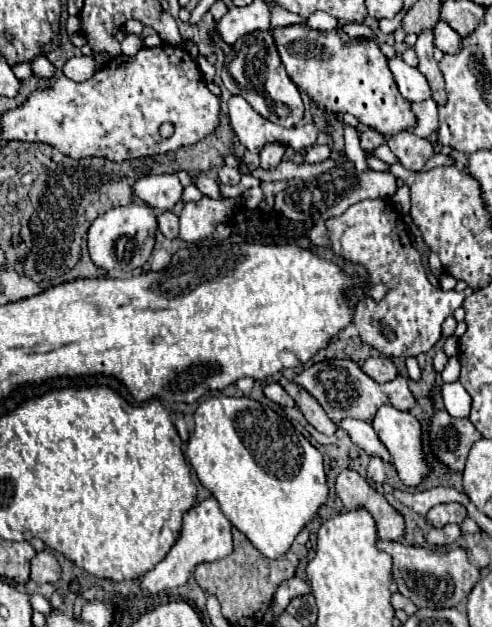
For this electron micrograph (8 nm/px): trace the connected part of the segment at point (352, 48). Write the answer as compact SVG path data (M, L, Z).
M302 24L272 30L272 34L288 76L320 110L332 114L348 112L360 124L380 132L386 140L416 126L412 104L400 96L388 68L388 58L374 40L352 40L338 28L320 32Z

